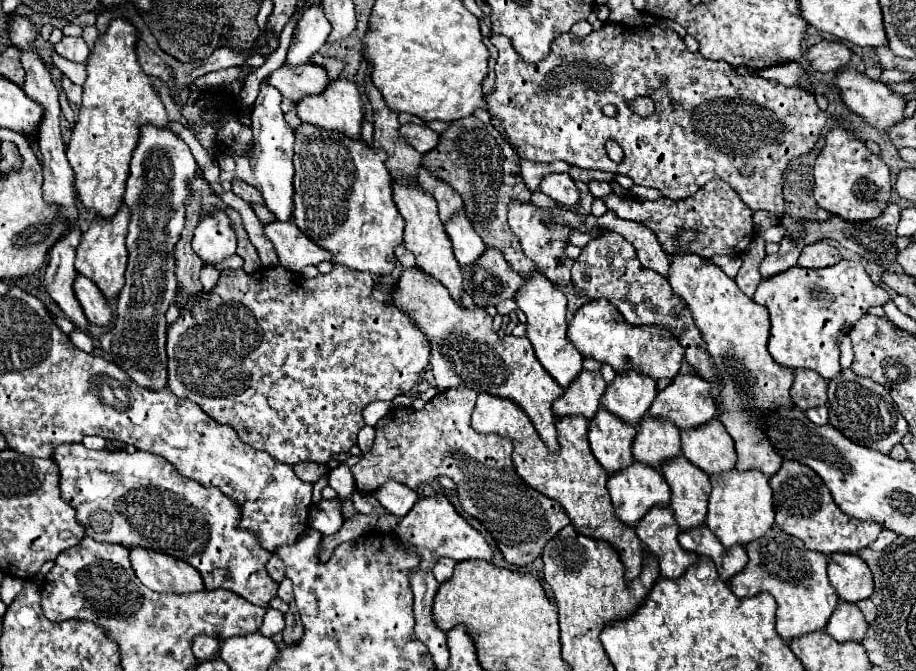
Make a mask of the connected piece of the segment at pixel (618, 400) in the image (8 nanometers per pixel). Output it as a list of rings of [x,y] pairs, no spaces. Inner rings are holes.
[[[618,374],[612,386],[606,388],[602,396],[602,406],[620,420],[638,428],[656,394],[656,382],[646,374]]]

